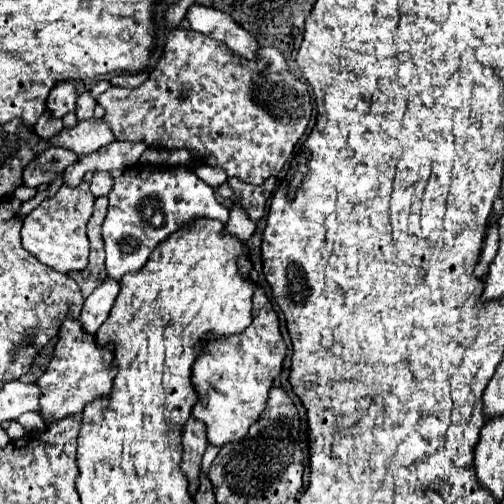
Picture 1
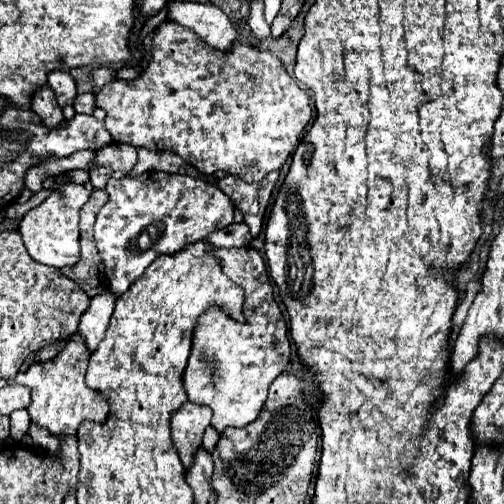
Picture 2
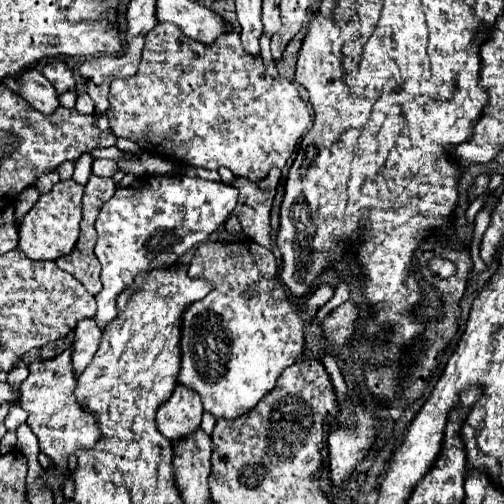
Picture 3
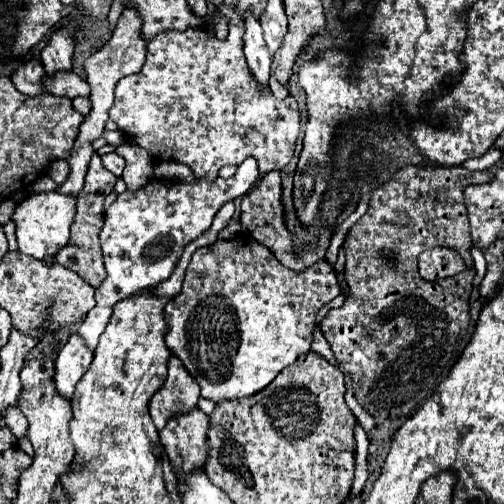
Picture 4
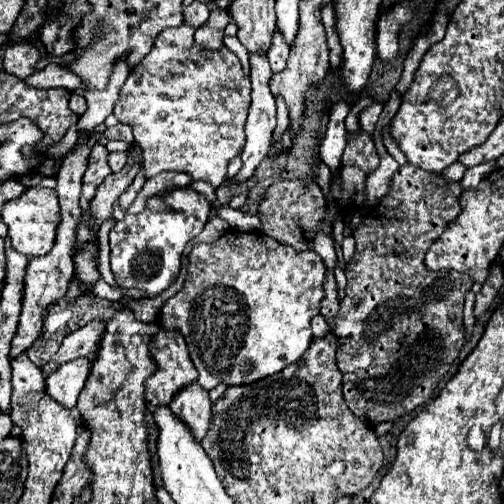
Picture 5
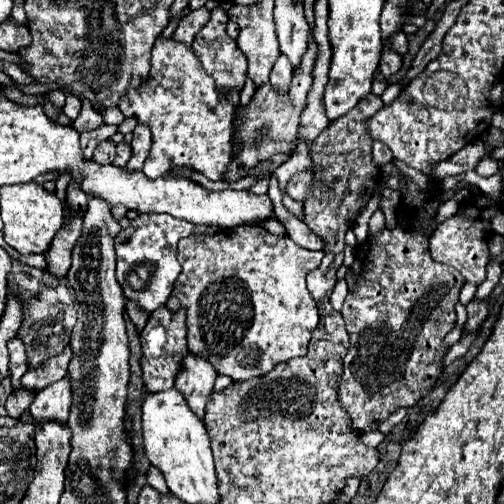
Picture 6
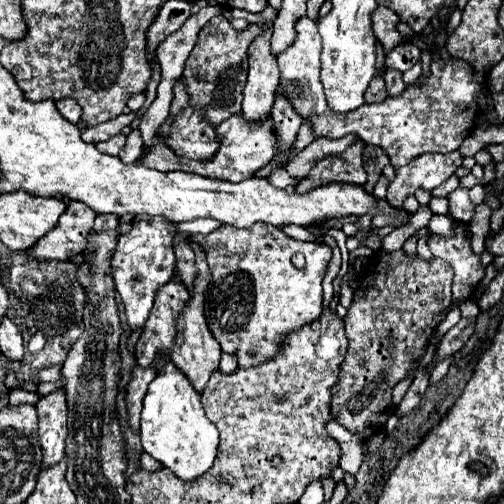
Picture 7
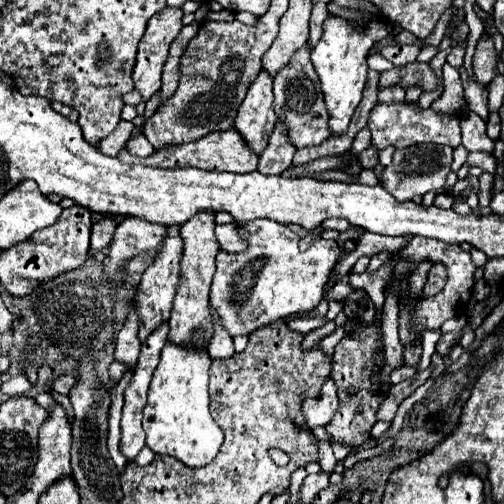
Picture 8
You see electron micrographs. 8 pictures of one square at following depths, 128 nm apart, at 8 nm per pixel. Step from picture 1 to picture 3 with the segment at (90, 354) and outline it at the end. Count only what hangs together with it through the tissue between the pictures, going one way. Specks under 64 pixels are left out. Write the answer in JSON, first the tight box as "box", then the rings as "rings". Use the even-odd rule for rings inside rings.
{"box":[20,348,100,492],"rings":[[[72,348],[52,360],[34,362],[28,366],[28,370],[28,378],[20,384],[20,406],[30,414],[28,426],[38,436],[40,450],[54,460],[54,470],[46,470],[44,474],[46,486],[52,492],[60,492],[66,476],[68,456],[74,454],[80,446],[92,448],[100,436],[100,428],[96,416],[84,410],[74,396],[78,376],[72,372]]]}

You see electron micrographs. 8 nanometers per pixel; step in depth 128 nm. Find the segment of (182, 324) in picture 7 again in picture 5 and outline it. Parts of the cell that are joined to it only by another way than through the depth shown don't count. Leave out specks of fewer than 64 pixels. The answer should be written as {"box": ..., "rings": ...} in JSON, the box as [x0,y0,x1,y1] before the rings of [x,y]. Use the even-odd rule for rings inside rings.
{"box":[170,382,210,440],"rings":[[[198,382],[186,386],[176,394],[176,398],[170,402],[172,412],[178,420],[188,424],[192,428],[192,434],[196,440],[202,440],[210,428],[210,398],[204,388],[200,388]]]}

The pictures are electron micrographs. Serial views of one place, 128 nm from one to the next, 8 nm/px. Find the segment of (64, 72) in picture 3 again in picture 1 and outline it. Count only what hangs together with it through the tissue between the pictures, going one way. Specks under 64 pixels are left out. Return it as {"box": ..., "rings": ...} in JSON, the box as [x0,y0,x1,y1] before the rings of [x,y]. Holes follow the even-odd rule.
{"box":[46,82,78,118],"rings":[[[64,82],[64,84],[58,84],[58,86],[50,92],[46,110],[50,112],[52,118],[62,118],[64,114],[74,112],[76,100],[78,100],[78,94],[76,94],[74,86],[72,86],[70,82]]]}

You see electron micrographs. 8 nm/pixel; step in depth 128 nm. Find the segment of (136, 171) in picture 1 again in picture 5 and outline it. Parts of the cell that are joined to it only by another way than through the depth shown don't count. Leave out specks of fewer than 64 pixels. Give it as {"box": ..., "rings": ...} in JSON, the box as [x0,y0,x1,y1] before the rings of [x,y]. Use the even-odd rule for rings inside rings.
{"box":[42,52,276,376],"rings":[[[254,52],[250,54],[250,80],[252,80],[252,106],[250,106],[250,114],[248,114],[248,122],[246,122],[246,146],[242,150],[242,168],[240,172],[226,180],[228,184],[244,184],[254,176],[254,170],[258,168],[258,164],[266,158],[268,148],[270,148],[270,138],[276,126],[276,104],[274,104],[274,96],[268,88],[268,80],[272,76],[268,58],[264,52]],[[174,188],[168,190],[170,192],[170,208],[172,212],[150,212],[148,208],[142,210],[140,214],[128,214],[118,220],[114,224],[114,228],[110,230],[110,266],[112,266],[112,274],[114,280],[120,288],[140,288],[144,292],[148,292],[150,296],[158,296],[160,292],[164,292],[178,276],[180,272],[180,256],[184,246],[188,244],[188,240],[192,240],[194,236],[198,236],[204,228],[204,224],[210,218],[210,202],[206,200],[204,194],[198,194],[192,188]],[[92,320],[90,324],[86,324],[84,328],[78,328],[76,332],[68,334],[60,346],[60,350],[56,352],[56,356],[42,366],[44,376],[50,376],[54,368],[58,368],[62,362],[74,360],[78,356],[88,356],[92,352],[96,352],[96,348],[100,348],[100,342],[105,332],[105,322],[102,320]]]}

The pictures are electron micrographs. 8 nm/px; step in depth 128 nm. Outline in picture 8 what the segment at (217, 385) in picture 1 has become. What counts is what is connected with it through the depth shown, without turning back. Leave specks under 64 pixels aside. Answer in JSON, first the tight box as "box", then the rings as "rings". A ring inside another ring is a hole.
{"box":[210,220,338,338],"rings":[[[252,220],[248,224],[240,224],[240,232],[240,236],[244,236],[248,242],[248,248],[244,252],[220,250],[216,256],[216,274],[210,286],[210,304],[216,308],[220,324],[228,330],[228,334],[232,338],[250,336],[254,330],[264,328],[276,320],[286,320],[316,310],[324,298],[324,284],[328,282],[328,274],[338,262],[338,244],[334,240],[320,238],[312,242],[306,252],[298,252],[298,234],[294,234],[284,224],[276,224],[274,220]]]}

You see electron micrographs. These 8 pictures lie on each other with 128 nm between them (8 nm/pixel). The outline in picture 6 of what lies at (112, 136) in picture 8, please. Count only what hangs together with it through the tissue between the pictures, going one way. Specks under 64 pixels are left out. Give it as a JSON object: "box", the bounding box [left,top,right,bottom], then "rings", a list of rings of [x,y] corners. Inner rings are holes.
{"box":[92,140,114,164],"rings":[[[104,140],[104,142],[100,142],[98,144],[98,148],[94,150],[94,156],[92,156],[92,160],[96,160],[98,164],[110,164],[112,160],[114,160],[114,144],[110,142],[110,140]]]}

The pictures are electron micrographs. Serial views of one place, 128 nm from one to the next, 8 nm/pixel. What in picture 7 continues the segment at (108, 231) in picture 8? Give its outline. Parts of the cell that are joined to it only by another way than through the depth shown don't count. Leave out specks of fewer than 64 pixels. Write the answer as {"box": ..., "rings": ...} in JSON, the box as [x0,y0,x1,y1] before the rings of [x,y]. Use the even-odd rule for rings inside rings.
{"box":[94,214,120,230],"rings":[[[98,214],[98,216],[96,216],[96,222],[94,222],[94,228],[96,228],[96,230],[118,228],[118,220],[120,220],[118,214]]]}

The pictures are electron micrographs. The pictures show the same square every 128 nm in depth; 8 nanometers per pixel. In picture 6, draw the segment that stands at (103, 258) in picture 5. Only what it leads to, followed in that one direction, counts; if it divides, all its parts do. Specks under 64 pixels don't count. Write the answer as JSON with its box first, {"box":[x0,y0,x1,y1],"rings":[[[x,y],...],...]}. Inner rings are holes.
{"box":[126,300,148,330],"rings":[[[126,300],[126,314],[130,316],[130,320],[132,320],[134,326],[138,328],[138,330],[144,328],[146,318],[148,318],[148,312],[146,312],[146,310],[142,310],[138,304]]]}

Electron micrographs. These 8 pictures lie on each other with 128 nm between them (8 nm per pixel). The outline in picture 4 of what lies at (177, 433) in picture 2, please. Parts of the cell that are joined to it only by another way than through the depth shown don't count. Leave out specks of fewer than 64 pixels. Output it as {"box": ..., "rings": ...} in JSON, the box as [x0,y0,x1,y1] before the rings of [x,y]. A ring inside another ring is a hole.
{"box":[150,356,200,428],"rings":[[[172,356],[168,362],[168,378],[164,386],[156,392],[156,396],[152,396],[150,400],[150,416],[156,428],[164,428],[164,424],[172,416],[182,416],[184,412],[196,408],[198,398],[200,388],[196,386],[196,380],[192,380],[182,362]]]}

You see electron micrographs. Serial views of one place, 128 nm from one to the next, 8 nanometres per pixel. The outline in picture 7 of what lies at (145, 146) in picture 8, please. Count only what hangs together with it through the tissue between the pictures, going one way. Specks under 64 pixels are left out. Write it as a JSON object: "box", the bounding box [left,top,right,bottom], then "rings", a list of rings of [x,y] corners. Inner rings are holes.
{"box":[118,130,144,164],"rings":[[[132,130],[132,132],[128,134],[126,144],[124,144],[124,148],[120,150],[118,158],[120,158],[122,162],[126,162],[126,164],[132,164],[132,162],[138,162],[138,160],[140,160],[142,152],[144,152],[144,144],[142,144],[140,132],[138,132],[138,130]]]}

